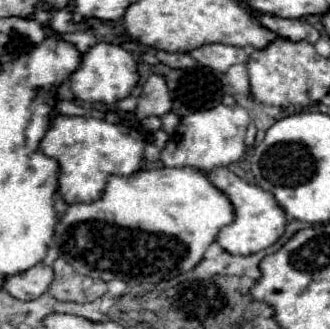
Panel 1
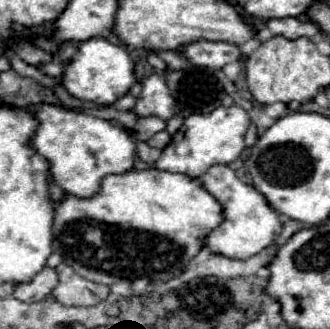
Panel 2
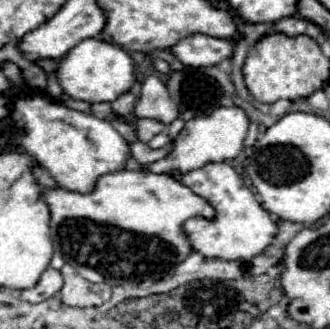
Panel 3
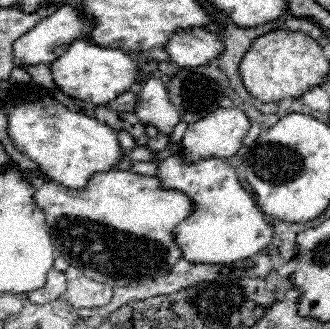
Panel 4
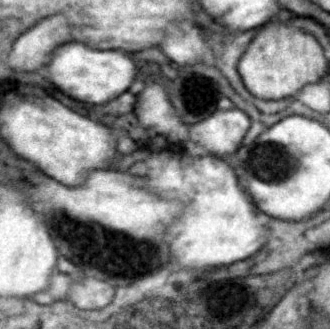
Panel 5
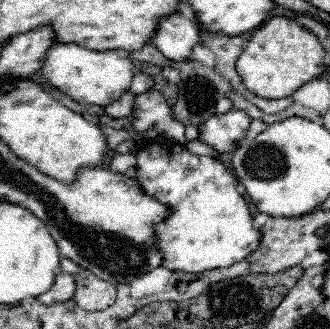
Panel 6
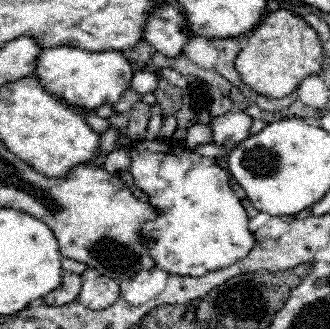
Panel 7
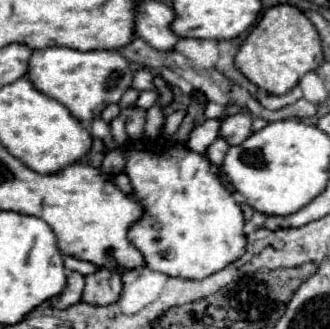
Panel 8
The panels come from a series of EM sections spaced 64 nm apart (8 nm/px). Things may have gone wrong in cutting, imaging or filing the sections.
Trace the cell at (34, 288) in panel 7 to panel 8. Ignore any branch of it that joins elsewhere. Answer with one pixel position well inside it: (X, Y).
(8, 262)

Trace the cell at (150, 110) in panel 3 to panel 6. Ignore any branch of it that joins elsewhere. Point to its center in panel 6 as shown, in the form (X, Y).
(151, 110)

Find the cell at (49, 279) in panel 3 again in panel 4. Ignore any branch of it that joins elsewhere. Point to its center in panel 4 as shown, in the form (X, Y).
(57, 284)

